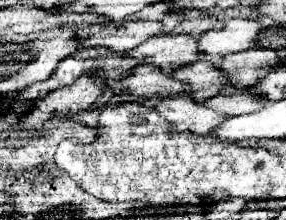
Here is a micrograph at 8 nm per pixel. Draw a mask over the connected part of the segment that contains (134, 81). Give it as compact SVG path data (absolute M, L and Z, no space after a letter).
M149 64L135 66L131 76L123 80L127 92L135 94L137 98L153 98L153 96L177 96L187 92L185 84L177 84L177 80L169 80L169 74L157 72L157 68L149 68Z

